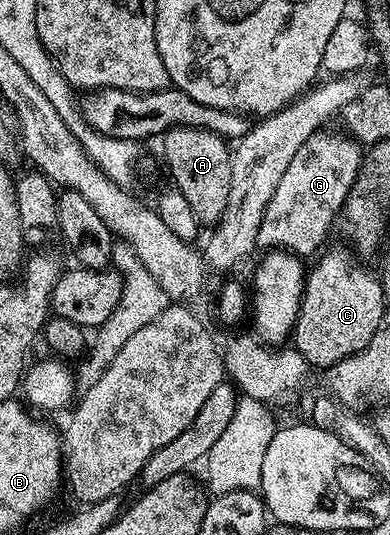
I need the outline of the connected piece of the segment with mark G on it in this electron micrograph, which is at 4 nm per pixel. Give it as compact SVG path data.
M319 129L304 145L300 145L292 165L288 165L264 217L260 221L258 247L281 249L299 257L307 257L326 239L330 226L335 226L342 206L350 196L350 190L362 170L364 151L358 140L350 138L341 130Z

